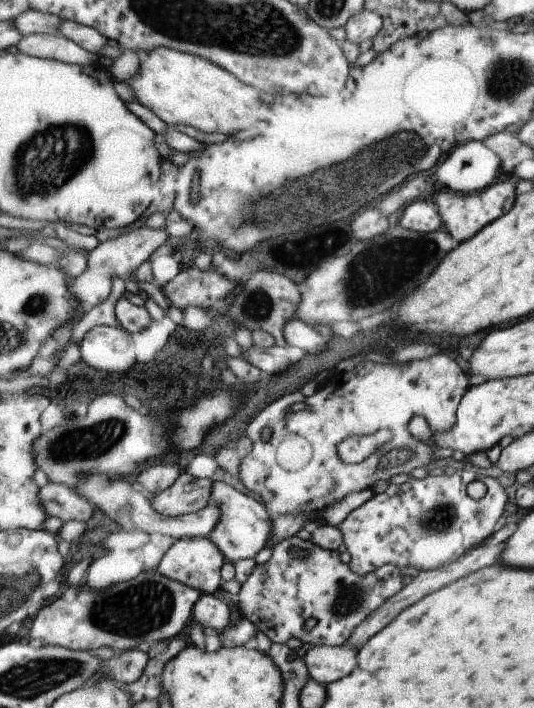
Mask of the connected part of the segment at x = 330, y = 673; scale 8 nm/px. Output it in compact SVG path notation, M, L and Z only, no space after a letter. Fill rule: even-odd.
M350 642L342 646L316 646L303 659L310 677L318 684L327 685L348 676L356 668L358 651Z

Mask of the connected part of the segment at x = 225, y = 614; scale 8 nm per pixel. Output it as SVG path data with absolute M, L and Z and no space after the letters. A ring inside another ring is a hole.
M201 593L192 610L192 621L203 628L208 626L222 631L231 623L229 604L219 594Z

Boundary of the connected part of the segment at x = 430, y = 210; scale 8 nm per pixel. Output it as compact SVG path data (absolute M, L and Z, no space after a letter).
M416 200L402 208L399 223L406 230L430 233L444 227L436 203Z

